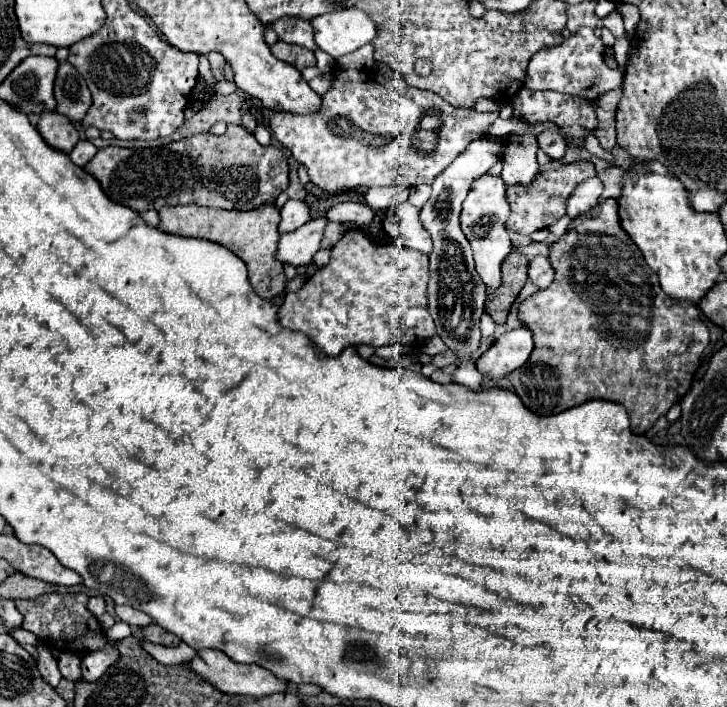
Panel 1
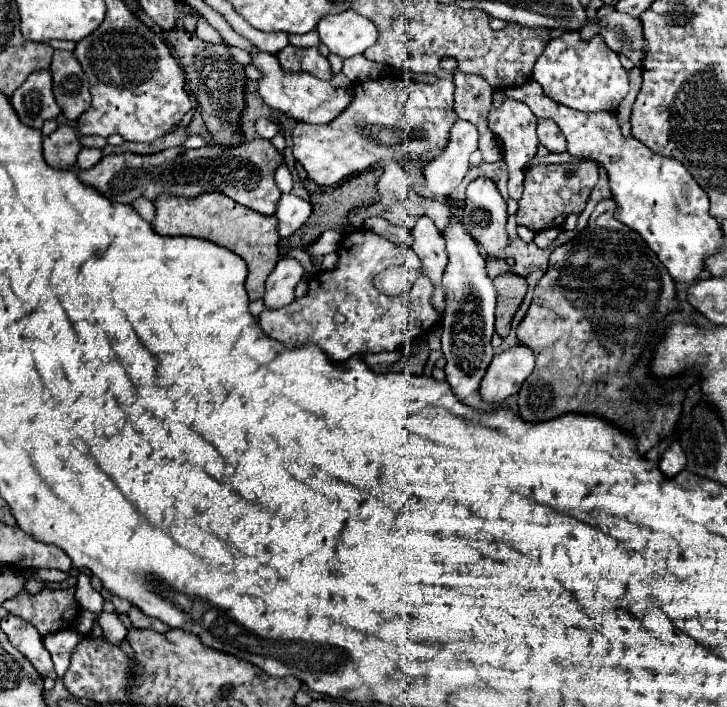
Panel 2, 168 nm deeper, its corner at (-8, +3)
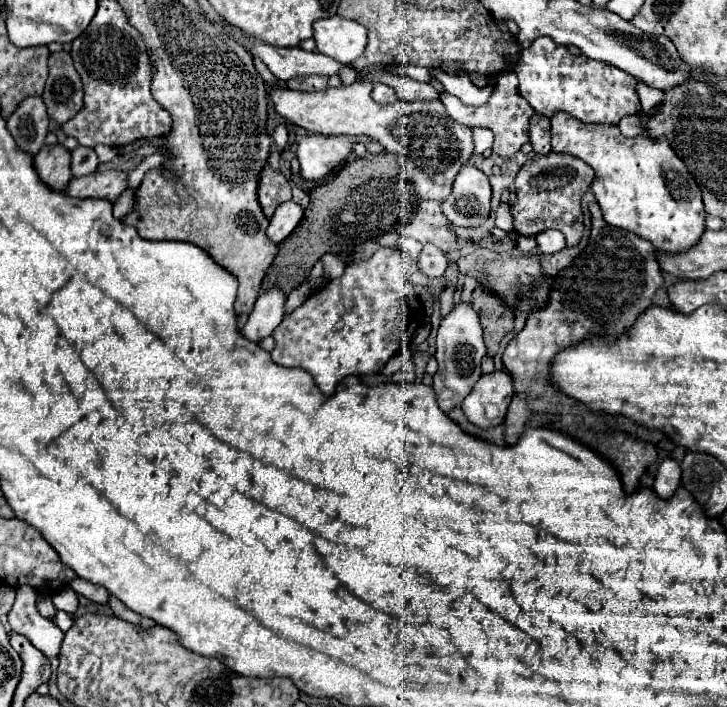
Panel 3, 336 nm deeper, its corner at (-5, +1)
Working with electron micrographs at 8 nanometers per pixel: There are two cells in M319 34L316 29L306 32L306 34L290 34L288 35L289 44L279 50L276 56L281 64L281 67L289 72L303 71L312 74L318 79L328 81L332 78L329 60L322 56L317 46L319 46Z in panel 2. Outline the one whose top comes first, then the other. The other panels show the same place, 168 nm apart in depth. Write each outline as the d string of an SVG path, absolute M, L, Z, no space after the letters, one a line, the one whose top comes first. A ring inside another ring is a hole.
M316 29L306 32L306 34L290 34L288 35L289 42L292 46L299 48L310 48L319 46L319 34Z
M289 43L276 56L281 67L289 72L308 72L325 81L332 78L329 60L321 55L317 47L299 48Z

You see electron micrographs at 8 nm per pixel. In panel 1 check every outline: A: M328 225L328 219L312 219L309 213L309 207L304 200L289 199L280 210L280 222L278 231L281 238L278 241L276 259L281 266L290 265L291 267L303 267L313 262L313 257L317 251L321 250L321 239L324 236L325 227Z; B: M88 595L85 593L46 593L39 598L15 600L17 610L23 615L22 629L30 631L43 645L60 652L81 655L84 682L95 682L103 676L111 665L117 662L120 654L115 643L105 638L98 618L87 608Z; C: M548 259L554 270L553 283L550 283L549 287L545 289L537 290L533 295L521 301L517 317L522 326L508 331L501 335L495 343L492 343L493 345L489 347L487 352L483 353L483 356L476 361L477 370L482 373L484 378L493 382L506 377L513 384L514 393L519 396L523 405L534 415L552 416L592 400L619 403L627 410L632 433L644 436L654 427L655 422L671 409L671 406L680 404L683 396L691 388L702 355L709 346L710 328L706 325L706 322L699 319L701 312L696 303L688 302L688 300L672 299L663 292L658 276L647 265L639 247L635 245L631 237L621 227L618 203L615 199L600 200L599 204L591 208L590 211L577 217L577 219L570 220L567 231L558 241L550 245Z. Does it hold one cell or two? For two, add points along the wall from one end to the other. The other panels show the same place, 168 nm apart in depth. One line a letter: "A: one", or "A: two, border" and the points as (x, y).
A: two, border (310, 220), (290, 232), (281, 234)
B: two, border (110, 643), (106, 643), (101, 648), (81, 655)
C: two, border (522, 326), (524, 325), (531, 332), (533, 348), (526, 361), (506, 377)

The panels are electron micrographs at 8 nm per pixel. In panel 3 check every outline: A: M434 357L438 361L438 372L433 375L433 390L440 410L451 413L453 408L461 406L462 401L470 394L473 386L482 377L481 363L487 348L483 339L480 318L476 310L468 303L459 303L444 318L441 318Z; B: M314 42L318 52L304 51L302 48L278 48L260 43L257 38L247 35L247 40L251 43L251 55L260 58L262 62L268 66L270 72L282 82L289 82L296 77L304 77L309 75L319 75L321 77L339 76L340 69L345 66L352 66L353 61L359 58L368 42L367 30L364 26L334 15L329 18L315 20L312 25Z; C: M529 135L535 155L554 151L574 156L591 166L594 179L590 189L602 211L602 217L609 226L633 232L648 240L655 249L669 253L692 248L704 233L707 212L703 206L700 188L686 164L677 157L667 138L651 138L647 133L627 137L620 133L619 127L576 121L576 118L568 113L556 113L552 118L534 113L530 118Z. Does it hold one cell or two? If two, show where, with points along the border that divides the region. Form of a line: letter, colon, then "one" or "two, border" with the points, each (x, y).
A: one
B: two, border (318, 52), (334, 57), (346, 65)
C: two, border (549, 118), (550, 134), (551, 150)

